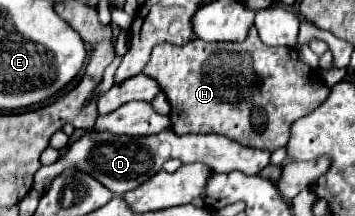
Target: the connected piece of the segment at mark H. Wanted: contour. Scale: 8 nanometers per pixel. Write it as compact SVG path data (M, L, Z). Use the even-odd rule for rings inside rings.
M250 27L250 33L242 43L206 43L194 39L182 47L166 43L156 45L144 73L154 77L168 97L170 123L178 135L220 133L240 145L266 149L270 153L288 143L290 127L296 119L312 113L330 95L330 87L322 81L318 71L300 61L296 49L264 45L254 27Z

